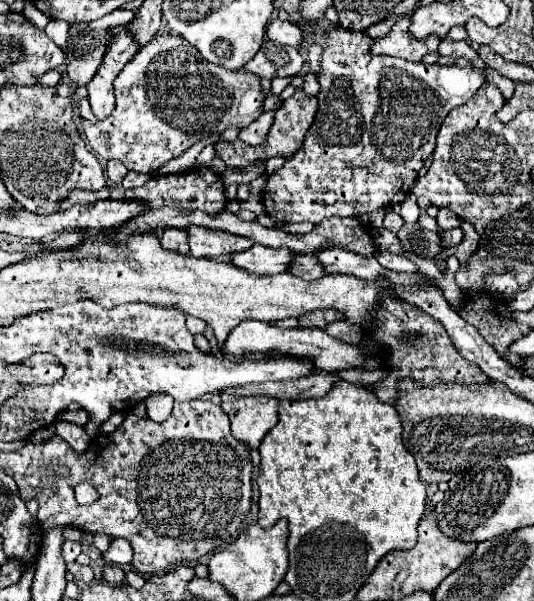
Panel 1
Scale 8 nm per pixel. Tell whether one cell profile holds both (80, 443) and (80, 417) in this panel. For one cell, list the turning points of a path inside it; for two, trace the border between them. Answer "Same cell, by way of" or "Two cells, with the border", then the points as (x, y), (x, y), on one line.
Two cells, with the border (58, 419), (66, 420), (83, 426)

